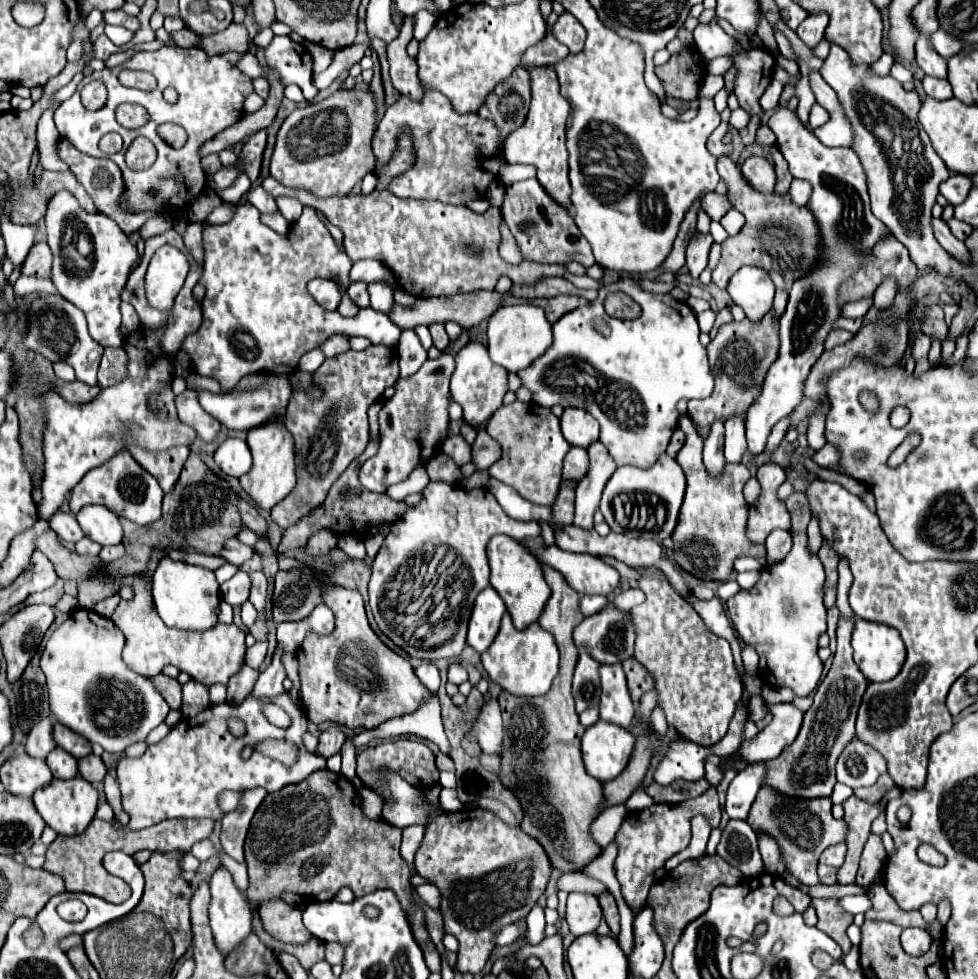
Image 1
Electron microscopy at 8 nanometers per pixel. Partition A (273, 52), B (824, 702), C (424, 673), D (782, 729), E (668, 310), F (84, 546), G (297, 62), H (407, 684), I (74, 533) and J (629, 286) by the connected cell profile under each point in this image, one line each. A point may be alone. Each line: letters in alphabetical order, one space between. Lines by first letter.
A G
B
C
D
E J
F
H
I

